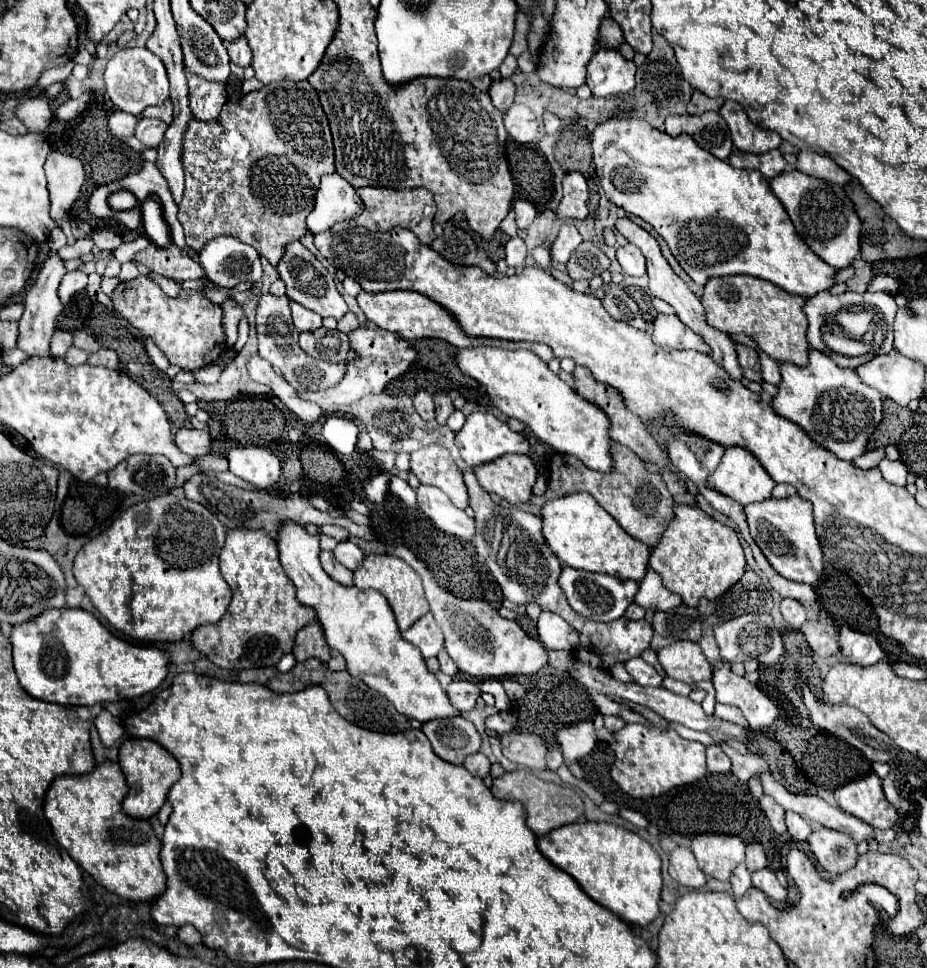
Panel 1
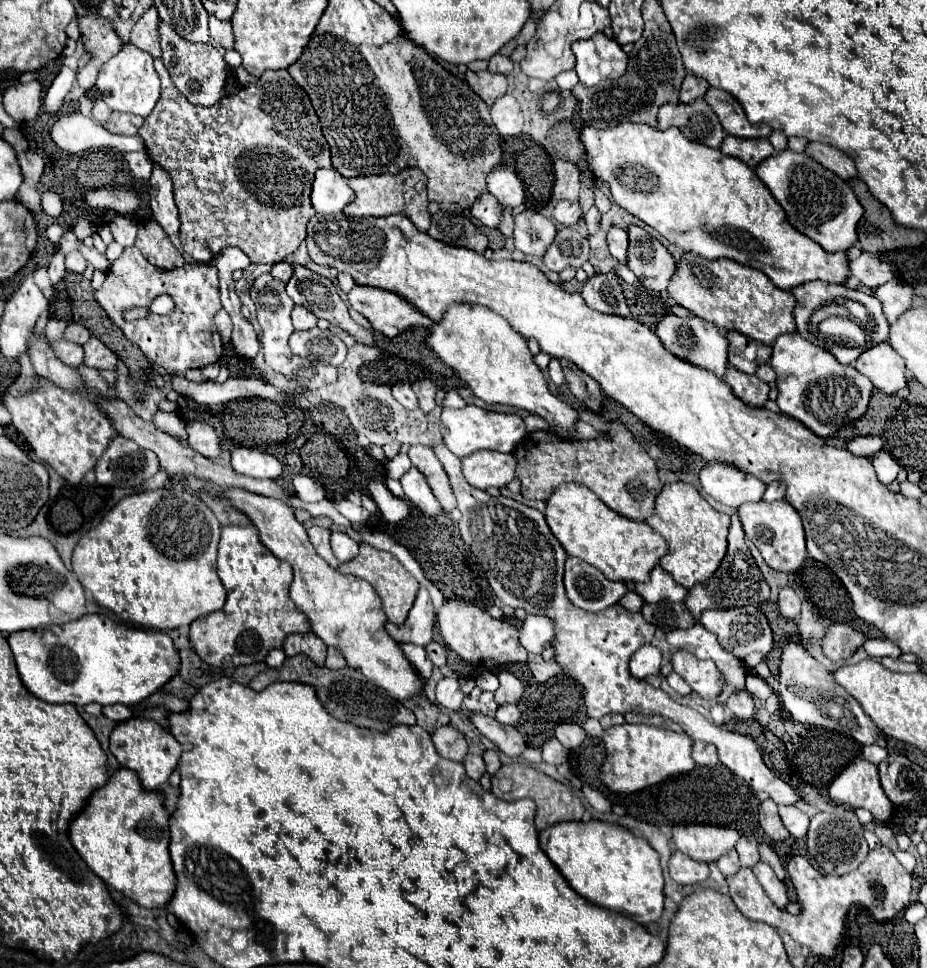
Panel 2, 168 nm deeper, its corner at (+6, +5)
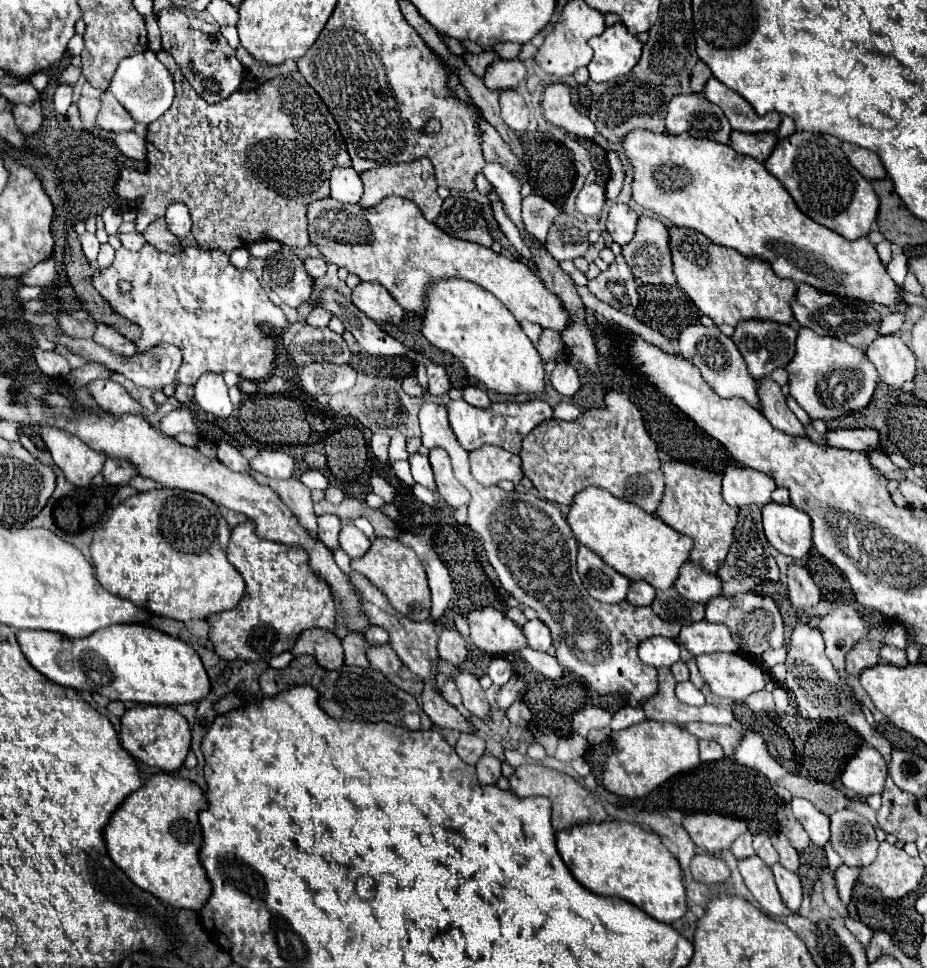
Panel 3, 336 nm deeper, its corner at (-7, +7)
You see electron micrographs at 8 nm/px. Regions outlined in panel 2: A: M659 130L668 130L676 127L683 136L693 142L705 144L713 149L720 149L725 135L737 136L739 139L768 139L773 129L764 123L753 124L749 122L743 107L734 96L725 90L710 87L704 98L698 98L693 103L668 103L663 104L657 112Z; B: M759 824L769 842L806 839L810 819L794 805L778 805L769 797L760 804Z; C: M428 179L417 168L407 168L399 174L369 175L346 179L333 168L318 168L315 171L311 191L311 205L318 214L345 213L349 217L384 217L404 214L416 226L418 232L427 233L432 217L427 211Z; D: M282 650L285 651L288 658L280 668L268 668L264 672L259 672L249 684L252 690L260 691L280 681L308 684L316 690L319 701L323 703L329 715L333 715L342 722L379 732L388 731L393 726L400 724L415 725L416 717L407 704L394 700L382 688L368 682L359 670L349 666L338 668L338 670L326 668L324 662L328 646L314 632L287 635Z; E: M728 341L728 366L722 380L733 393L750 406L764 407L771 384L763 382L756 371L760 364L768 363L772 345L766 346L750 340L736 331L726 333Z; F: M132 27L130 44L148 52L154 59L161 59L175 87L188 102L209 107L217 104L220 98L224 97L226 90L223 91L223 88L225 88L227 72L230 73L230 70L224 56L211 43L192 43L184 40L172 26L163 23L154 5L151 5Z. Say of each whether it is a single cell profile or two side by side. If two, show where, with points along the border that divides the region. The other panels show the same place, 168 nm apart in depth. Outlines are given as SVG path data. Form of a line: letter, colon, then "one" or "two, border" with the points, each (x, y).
A: two, border (704, 98), (704, 101), (712, 110), (726, 134)
B: two, border (778, 805), (778, 816), (791, 839)
C: two, border (347, 179), (346, 182), (352, 189), (354, 198), (342, 212)
D: two, border (288, 657), (296, 653), (304, 653), (319, 665), (323, 665)
E: two, border (728, 363), (730, 362), (745, 373), (755, 375)
F: two, border (161, 20), (158, 26), (161, 58)

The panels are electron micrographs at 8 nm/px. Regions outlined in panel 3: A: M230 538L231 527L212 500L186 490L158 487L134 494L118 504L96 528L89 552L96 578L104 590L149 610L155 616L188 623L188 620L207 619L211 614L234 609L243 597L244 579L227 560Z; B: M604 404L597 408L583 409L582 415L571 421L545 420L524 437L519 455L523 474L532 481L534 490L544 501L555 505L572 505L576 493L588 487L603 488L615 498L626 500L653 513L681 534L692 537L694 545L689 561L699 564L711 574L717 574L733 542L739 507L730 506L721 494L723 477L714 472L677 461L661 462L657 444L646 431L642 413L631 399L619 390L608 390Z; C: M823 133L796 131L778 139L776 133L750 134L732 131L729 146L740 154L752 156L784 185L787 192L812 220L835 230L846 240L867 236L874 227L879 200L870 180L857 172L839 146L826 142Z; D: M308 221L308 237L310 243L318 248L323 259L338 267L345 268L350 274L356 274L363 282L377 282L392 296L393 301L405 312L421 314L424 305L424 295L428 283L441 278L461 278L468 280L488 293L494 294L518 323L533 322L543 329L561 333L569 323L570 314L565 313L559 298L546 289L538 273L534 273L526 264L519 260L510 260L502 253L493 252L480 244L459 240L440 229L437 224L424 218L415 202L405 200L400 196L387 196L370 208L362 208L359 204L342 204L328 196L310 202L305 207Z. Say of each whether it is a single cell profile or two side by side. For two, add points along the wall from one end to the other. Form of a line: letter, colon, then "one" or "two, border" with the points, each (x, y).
A: one
B: two, border (661, 462), (660, 468), (663, 474), (664, 487), (659, 504), (653, 513)
C: two, border (779, 139), (771, 151), (762, 162)
D: one

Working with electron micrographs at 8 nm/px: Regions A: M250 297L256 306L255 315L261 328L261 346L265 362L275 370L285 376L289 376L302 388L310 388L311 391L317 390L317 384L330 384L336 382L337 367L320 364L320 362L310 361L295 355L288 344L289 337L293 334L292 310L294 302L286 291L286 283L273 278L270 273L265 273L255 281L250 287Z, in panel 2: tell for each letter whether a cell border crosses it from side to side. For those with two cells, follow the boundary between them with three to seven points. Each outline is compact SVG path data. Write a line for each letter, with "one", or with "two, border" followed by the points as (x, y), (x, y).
A: one

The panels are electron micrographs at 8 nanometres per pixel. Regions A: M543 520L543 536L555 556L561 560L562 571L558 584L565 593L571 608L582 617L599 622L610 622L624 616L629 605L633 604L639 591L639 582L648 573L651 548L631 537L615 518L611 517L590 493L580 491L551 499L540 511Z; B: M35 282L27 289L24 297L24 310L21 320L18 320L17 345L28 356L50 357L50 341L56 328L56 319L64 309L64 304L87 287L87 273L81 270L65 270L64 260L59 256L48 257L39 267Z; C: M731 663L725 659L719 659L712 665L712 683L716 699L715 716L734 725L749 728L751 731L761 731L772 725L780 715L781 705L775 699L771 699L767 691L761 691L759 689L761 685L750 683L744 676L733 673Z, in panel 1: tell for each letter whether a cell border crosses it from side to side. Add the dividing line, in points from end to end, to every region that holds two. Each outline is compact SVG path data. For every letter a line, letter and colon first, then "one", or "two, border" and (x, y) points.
A: two, border (562, 566), (574, 566), (638, 582)
B: two, border (68, 272), (62, 277), (57, 288), (57, 295), (63, 304)
C: two, border (716, 703), (720, 702), (736, 706), (749, 727)

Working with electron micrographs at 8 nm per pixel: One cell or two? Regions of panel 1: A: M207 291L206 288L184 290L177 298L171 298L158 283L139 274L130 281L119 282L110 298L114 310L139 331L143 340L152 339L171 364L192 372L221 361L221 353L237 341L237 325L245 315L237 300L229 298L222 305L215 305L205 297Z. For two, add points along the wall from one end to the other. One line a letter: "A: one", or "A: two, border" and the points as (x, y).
A: two, border (220, 305), (222, 310), (221, 325), (225, 336), (225, 344), (228, 347)

